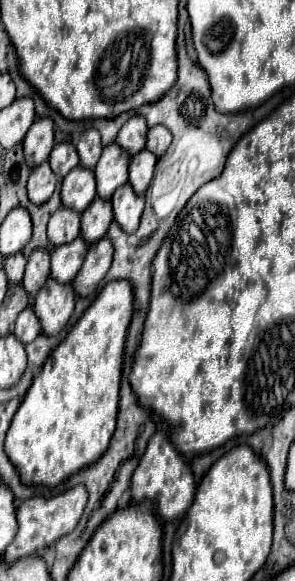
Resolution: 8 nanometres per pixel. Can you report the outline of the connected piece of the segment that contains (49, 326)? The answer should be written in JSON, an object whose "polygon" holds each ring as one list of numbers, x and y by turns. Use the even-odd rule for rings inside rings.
{"polygon":[[49,278,33,300,33,310,41,322,45,336,57,336,69,322,75,306,75,292,71,284,59,284]]}

